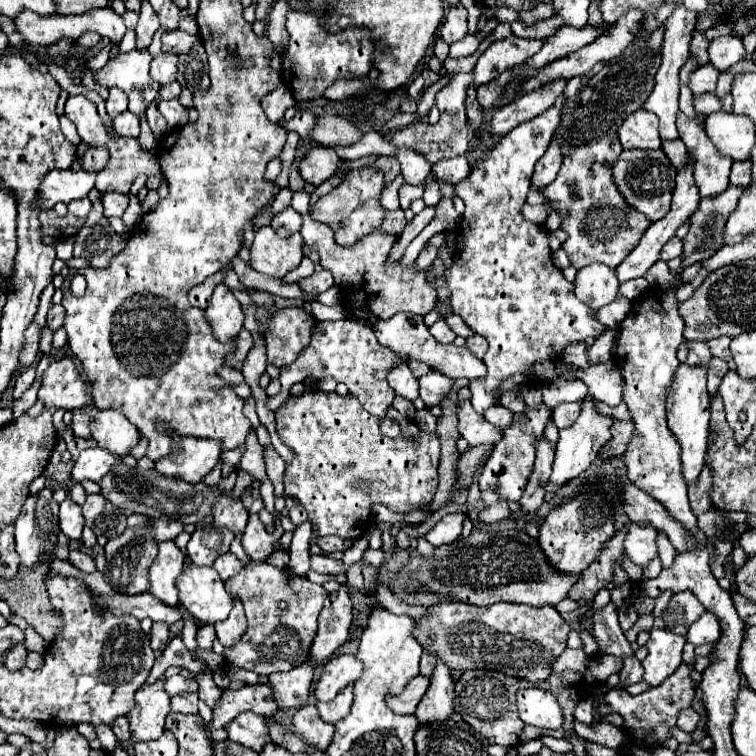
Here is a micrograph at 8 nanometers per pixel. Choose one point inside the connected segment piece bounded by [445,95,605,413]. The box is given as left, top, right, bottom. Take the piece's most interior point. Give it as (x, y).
(503, 284)

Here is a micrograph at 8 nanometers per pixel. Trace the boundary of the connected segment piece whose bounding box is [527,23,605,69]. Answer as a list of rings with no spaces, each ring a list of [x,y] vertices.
[[[587,23],[585,27],[581,27],[581,29],[571,27],[571,25],[563,25],[563,27],[559,27],[559,29],[555,31],[555,35],[551,35],[551,37],[545,41],[543,49],[541,49],[537,55],[533,55],[533,57],[527,61],[527,65],[529,65],[529,67],[535,67],[535,69],[545,67],[547,63],[557,61],[557,59],[563,59],[563,57],[567,57],[569,53],[579,51],[581,47],[593,43],[593,41],[595,41],[599,35],[603,35],[603,33],[605,33],[603,27],[593,27],[593,25],[589,25],[589,23]]]

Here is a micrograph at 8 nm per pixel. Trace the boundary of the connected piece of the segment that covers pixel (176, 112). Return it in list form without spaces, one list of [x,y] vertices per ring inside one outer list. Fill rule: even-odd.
[[[171,99],[171,101],[159,101],[157,103],[161,115],[167,119],[169,127],[173,129],[179,129],[183,125],[189,123],[189,117],[187,117],[187,109],[177,101],[177,99]]]

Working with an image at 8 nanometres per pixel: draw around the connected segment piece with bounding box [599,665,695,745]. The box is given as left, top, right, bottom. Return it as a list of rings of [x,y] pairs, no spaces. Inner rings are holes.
[[[681,665],[671,677],[667,677],[661,685],[641,693],[641,695],[629,695],[625,689],[611,689],[605,693],[605,699],[599,707],[601,715],[609,715],[609,713],[619,713],[625,723],[623,723],[623,731],[627,733],[627,737],[645,737],[641,741],[641,745],[659,745],[661,741],[671,737],[671,729],[677,723],[677,715],[679,711],[687,709],[693,701],[693,693],[695,693],[695,683],[691,681],[689,673],[693,671],[693,665]]]

